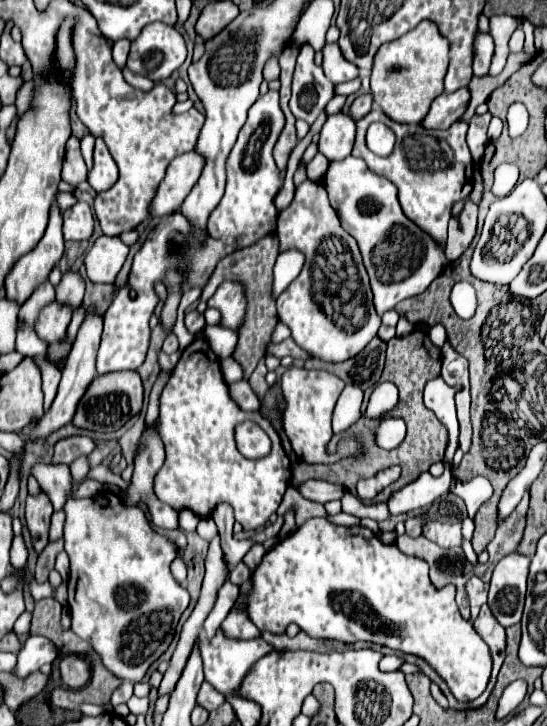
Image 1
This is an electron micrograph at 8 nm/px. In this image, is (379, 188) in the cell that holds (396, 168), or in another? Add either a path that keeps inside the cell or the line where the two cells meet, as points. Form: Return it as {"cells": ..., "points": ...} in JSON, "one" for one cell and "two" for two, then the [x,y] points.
{"cells":"two","points":[[351,155],[362,158],[367,163],[371,172],[384,176],[397,187],[398,199],[404,215],[418,227]]}

